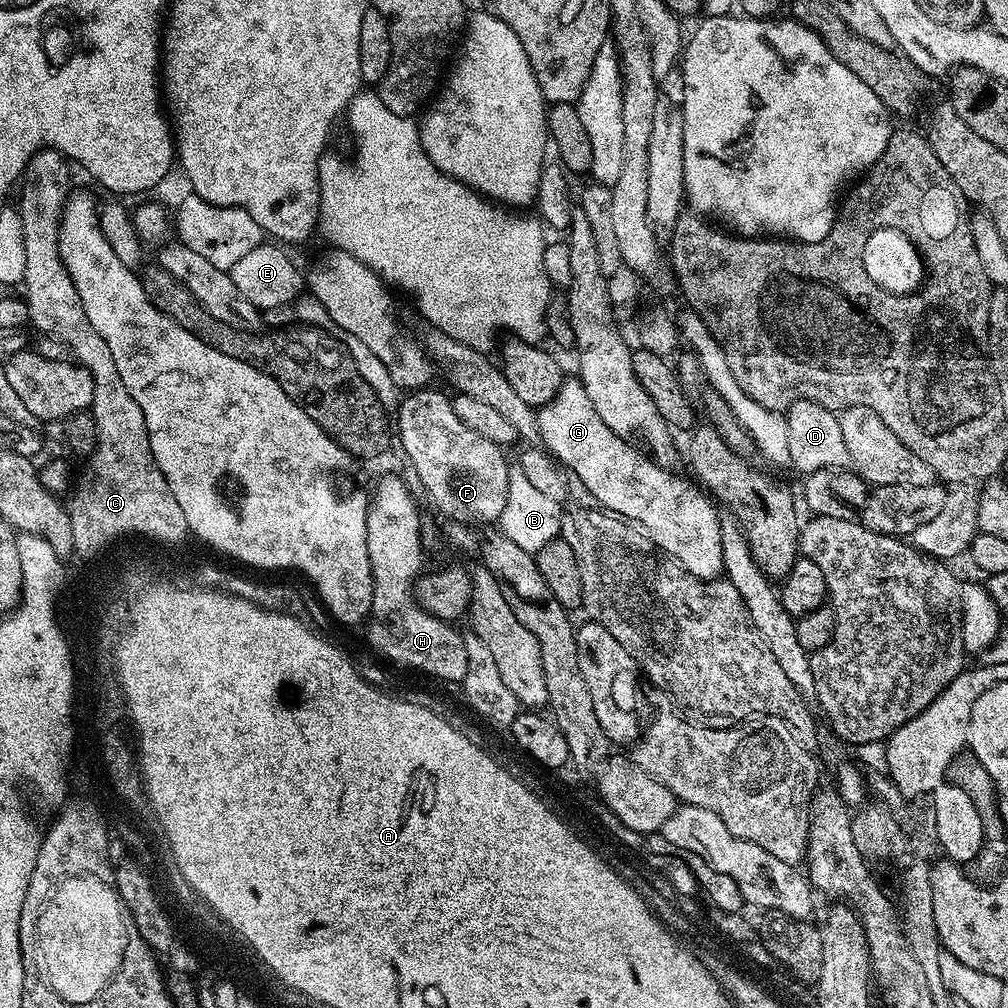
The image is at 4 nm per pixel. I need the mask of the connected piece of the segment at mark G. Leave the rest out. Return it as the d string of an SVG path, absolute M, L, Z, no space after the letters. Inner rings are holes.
M565 379L553 400L549 404L544 404L536 412L536 425L540 431L539 443L565 469L568 467L584 483L585 490L593 496L591 499L599 507L635 522L647 533L652 543L663 555L675 560L690 575L700 580L714 580L723 573L724 541L720 534L720 512L717 505L691 479L688 481L683 480L680 476L671 476L666 469L659 468L651 460L653 459L651 455L643 456L635 448L637 447L635 443L614 434L614 430L610 430L610 426L606 426L606 422L598 418L598 410L594 410L584 389L584 383L580 379Z

